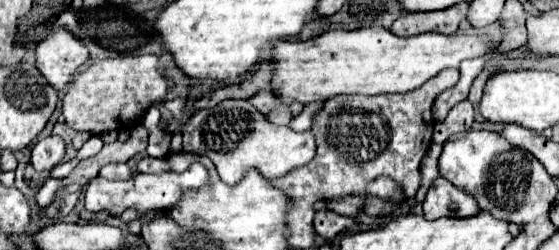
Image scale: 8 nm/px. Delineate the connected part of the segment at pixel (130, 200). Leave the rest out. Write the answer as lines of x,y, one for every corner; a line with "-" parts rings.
191,163
183,173
161,173
161,175
133,175
131,179
103,179
95,177
87,183
85,209
91,213
107,211
111,217
119,217
125,209
135,209
137,213
147,213
149,209
169,209
173,207
183,191
193,187
203,187
207,183
207,169
201,163

